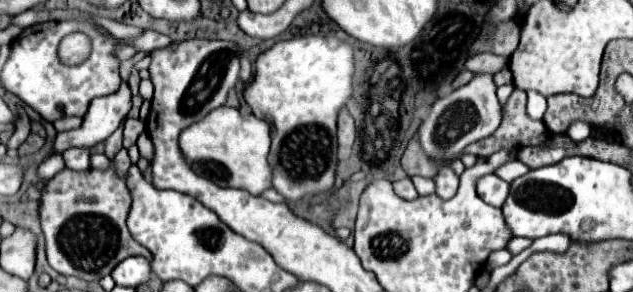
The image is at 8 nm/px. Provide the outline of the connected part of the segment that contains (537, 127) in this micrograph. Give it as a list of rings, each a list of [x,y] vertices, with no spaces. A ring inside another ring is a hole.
[[[514,88],[504,108],[499,130],[491,138],[483,138],[471,144],[465,152],[475,156],[489,156],[497,150],[507,147],[537,146],[547,139],[545,124],[541,120],[533,120],[527,114],[527,94]]]

